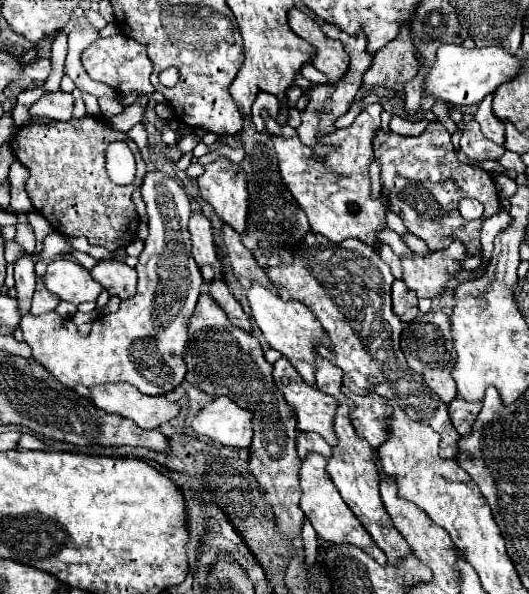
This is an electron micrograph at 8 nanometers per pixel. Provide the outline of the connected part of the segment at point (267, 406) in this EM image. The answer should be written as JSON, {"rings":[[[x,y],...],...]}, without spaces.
{"rings":[[[206,291],[200,295],[194,315],[190,317],[188,333],[190,341],[184,355],[188,367],[188,383],[212,397],[226,395],[236,405],[252,411],[254,435],[250,443],[250,471],[262,485],[272,505],[272,513],[282,537],[290,541],[296,539],[302,533],[304,523],[304,513],[298,507],[300,457],[296,453],[296,415],[292,415],[292,409],[274,383],[272,365],[264,359],[258,339],[244,329],[234,327],[226,313]]]}

